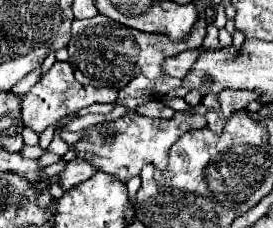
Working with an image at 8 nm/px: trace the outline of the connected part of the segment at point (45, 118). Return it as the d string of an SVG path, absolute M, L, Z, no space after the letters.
M55 61L55 65L39 79L39 83L21 97L21 107L23 107L23 125L31 127L35 133L41 133L45 127L53 125L55 121L77 113L79 109L85 109L93 103L115 103L117 99L117 89L95 89L95 87L85 87L73 77L73 69L67 61Z

